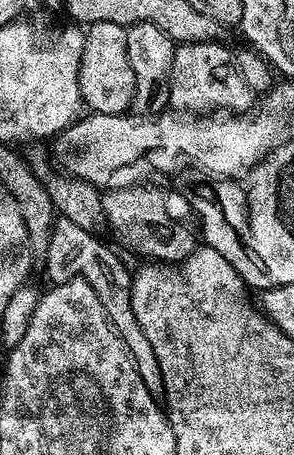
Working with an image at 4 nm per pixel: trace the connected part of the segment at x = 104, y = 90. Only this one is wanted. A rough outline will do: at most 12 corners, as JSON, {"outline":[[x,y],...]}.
{"outline":[[90,22],[79,64],[82,103],[124,115],[135,72],[126,27]]}

